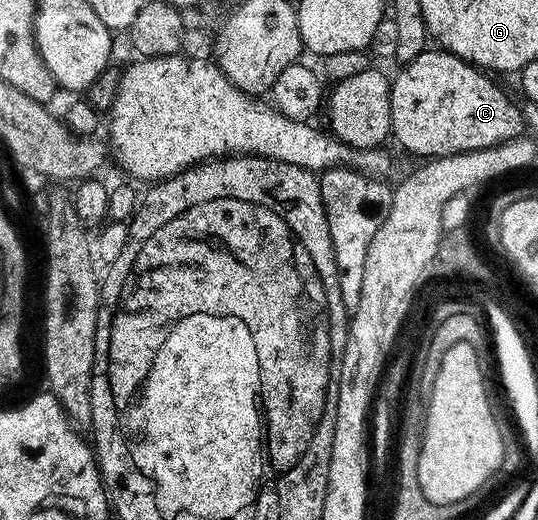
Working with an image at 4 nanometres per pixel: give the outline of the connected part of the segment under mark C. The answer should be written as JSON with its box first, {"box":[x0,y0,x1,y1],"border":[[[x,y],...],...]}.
{"box":[391,48,522,160],"border":[[[427,48],[415,60],[404,63],[401,71],[391,78],[391,124],[392,137],[405,150],[418,154],[421,160],[446,157],[448,154],[469,153],[487,149],[501,142],[522,137],[521,107],[513,103],[486,71],[471,62],[464,62],[454,54],[440,48]]]}

